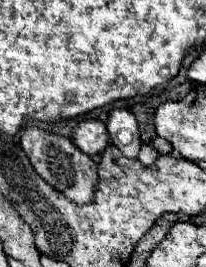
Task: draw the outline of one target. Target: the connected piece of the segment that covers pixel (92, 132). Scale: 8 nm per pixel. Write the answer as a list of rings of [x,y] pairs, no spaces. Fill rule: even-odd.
[[[83,120],[75,126],[71,142],[85,154],[101,154],[105,144],[109,146],[109,134],[103,122],[99,120]]]

